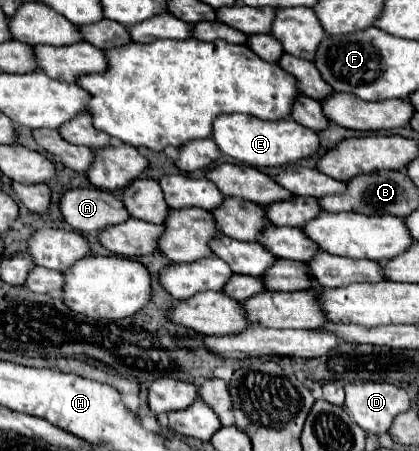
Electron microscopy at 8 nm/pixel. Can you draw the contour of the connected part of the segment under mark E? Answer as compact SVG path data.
M220 114L212 124L212 140L218 150L238 162L250 166L284 166L312 156L318 150L318 134L310 128L300 126L292 118L262 122L246 114Z

